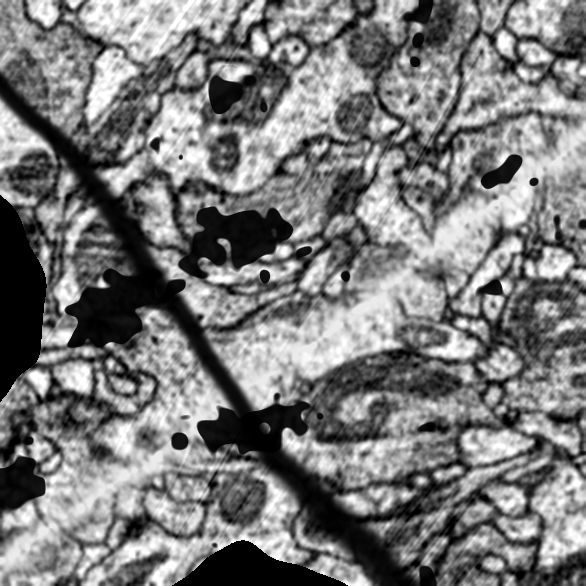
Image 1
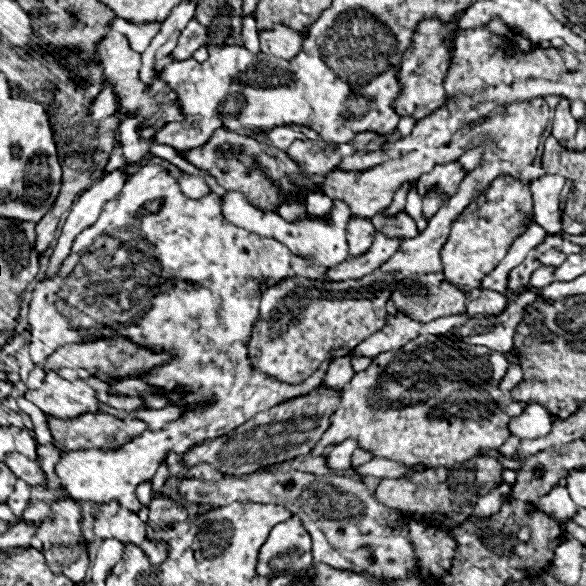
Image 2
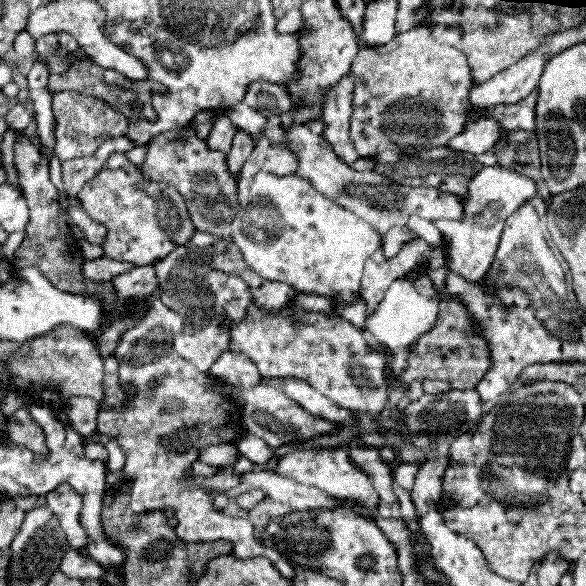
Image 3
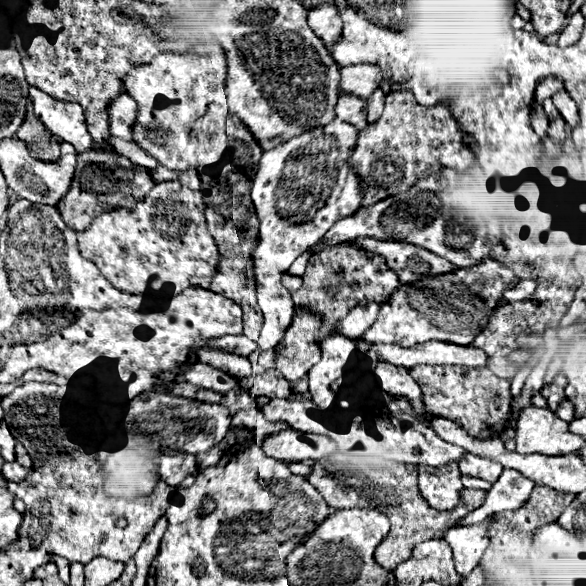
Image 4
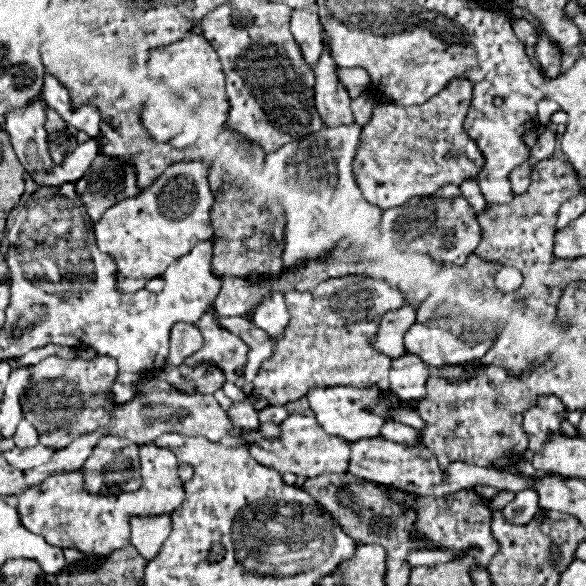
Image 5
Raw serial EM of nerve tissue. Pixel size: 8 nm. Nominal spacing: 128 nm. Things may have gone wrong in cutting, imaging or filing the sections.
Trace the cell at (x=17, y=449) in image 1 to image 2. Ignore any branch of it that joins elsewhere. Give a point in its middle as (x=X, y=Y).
(x=19, y=499)

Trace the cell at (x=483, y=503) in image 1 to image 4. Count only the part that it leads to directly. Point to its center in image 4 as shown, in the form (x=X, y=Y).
(x=554, y=392)

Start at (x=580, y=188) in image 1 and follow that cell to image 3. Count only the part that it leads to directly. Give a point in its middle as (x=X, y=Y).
(x=49, y=246)

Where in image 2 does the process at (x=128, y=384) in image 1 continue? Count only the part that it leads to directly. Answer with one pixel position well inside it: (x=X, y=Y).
(x=125, y=404)

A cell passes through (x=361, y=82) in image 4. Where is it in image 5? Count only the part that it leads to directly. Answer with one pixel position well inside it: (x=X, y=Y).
(x=358, y=80)

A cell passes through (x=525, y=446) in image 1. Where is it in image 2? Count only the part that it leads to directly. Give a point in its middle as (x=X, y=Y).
(x=537, y=421)

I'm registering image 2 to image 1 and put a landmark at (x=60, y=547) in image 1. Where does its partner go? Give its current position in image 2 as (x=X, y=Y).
(x=50, y=581)

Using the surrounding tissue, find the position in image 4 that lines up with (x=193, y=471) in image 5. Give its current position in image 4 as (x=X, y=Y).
(x=186, y=486)

